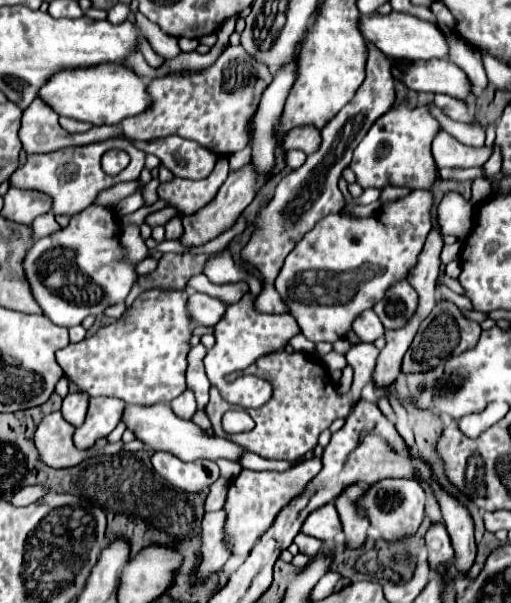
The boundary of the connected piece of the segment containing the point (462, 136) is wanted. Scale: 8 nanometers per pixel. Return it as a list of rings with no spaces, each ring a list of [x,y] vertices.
[[[433,102],[429,104],[429,112],[439,120],[441,126],[447,128],[449,134],[453,134],[459,142],[469,146],[481,146],[485,144],[485,128],[479,122],[455,122],[449,116],[445,116]]]

